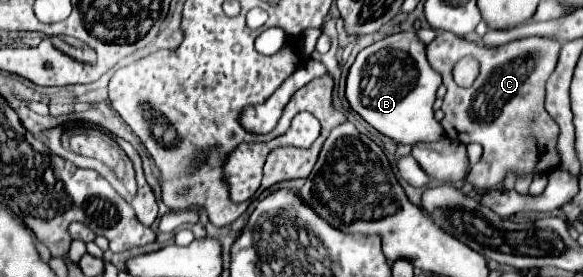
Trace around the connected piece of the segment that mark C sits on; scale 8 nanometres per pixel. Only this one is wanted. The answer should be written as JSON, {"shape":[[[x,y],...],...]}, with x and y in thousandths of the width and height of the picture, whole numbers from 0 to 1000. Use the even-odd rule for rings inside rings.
{"shape":[[[751,116],[731,166],[734,224],[755,260],[765,310],[762,426],[755,433],[762,484],[792,520],[827,527],[827,570],[799,639],[813,679],[847,679],[864,650],[868,621],[933,628],[957,592],[957,455],[933,397],[933,303],[954,238],[957,188],[961,159],[933,137],[895,137],[854,173],[827,173],[823,152],[796,144],[772,116]],[[796,202],[823,224],[823,267],[806,318],[789,318],[775,282],[779,231]]]}

